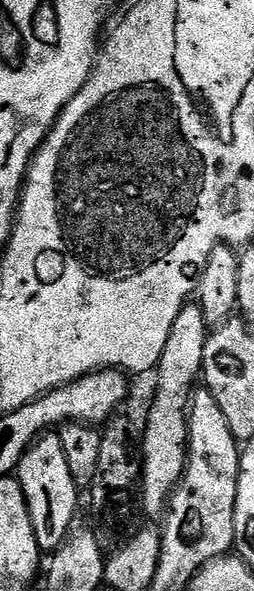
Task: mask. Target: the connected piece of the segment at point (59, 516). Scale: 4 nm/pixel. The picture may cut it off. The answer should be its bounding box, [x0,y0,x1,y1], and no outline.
[18,433,78,552]

